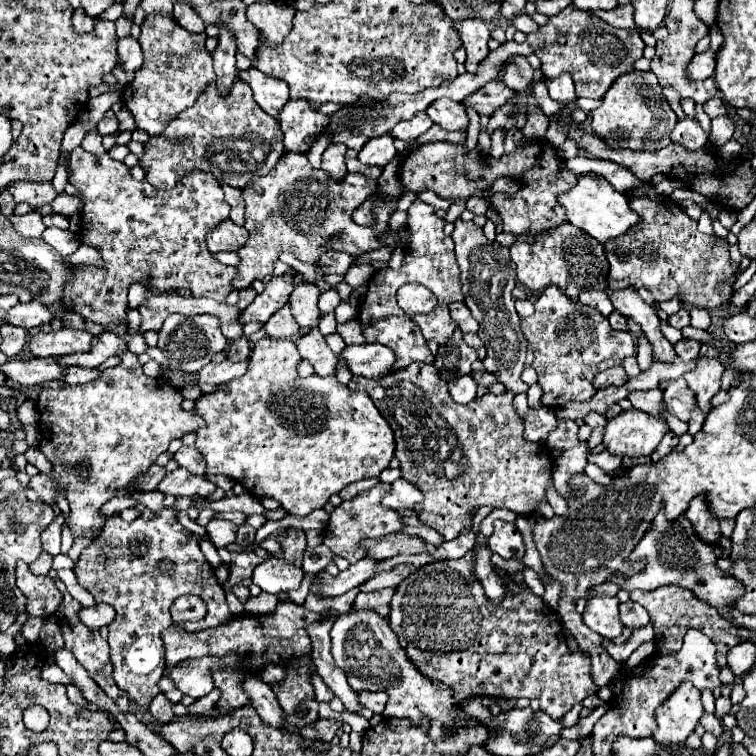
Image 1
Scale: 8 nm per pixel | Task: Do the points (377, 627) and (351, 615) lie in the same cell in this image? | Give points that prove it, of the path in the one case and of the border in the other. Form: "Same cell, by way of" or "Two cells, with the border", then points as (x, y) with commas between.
Same cell, by way of (368, 615)

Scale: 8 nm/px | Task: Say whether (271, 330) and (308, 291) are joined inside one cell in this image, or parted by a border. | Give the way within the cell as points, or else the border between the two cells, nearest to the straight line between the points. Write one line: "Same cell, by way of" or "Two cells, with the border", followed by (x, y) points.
Two cells, with the border (289, 304), (292, 309), (293, 317), (296, 318), (296, 322), (298, 322), (303, 331)

